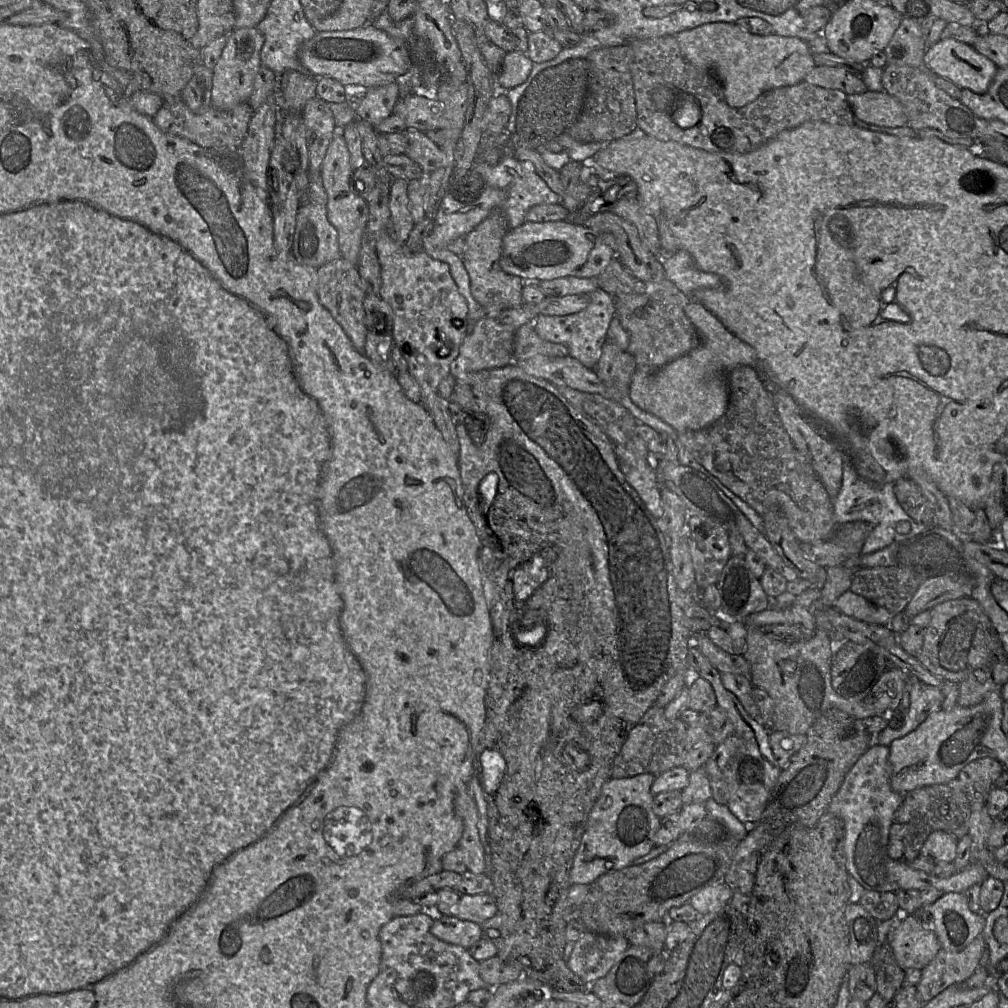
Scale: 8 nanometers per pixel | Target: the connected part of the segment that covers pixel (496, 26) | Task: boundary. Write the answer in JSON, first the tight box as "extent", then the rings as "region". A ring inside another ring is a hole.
{"extent":[484,18,529,52],"region":[[[490,18],[485,24],[484,33],[493,44],[506,52],[527,52],[529,32],[524,26],[508,28],[497,19]]]}

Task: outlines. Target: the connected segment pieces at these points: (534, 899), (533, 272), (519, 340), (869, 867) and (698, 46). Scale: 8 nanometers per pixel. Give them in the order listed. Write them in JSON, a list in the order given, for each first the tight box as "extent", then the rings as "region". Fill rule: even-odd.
[{"extent":[450,363,721,991],"region":[[[512,363],[502,368],[472,372],[457,378],[450,401],[460,407],[456,430],[460,444],[458,468],[463,500],[480,541],[479,558],[482,572],[485,570],[494,587],[493,606],[490,611],[494,641],[490,652],[490,682],[485,695],[486,719],[476,746],[475,761],[475,769],[488,803],[488,840],[492,850],[491,895],[497,905],[496,915],[481,924],[483,938],[496,946],[497,956],[502,961],[518,967],[522,971],[522,976],[559,991],[583,991],[589,986],[568,968],[564,960],[567,924],[564,919],[564,907],[571,885],[570,871],[585,832],[588,816],[603,784],[612,775],[614,759],[629,732],[647,710],[655,705],[664,685],[679,673],[689,671],[691,676],[695,676],[688,666],[693,636],[705,633],[721,620],[714,611],[702,604],[701,588],[696,586],[689,590],[681,590],[676,585],[669,549],[658,526],[660,518],[655,518],[647,510],[637,492],[625,479],[619,468],[612,440],[598,425],[567,401],[556,386],[526,374]],[[534,554],[543,557],[548,569],[548,578],[524,603],[519,603],[513,593],[512,571]],[[541,627],[546,627],[546,634],[541,642],[534,642],[535,639],[530,638],[536,631],[541,630]],[[594,700],[602,702],[601,714],[590,722],[581,723],[576,720],[573,716],[574,710],[585,707],[585,703]],[[568,744],[577,747],[575,757],[567,754]]]},{"extent":[500,219,616,280],"region":[[[569,219],[528,222],[509,229],[503,238],[500,266],[508,274],[523,280],[553,280],[575,276],[598,278],[616,257],[616,241],[612,234],[595,231]]]},{"extent":[513,323,568,361],"region":[[[527,323],[515,330],[513,361],[527,360],[535,356],[561,357],[568,355],[567,347],[541,339],[534,323]]]},{"extent":[828,745,932,892],"region":[[[883,745],[869,746],[867,751],[855,762],[845,775],[843,782],[833,796],[828,811],[839,817],[844,826],[845,867],[865,890],[896,892],[901,889],[925,890],[932,886],[932,875],[908,867],[903,860],[892,859],[887,852],[889,829],[893,814],[903,803],[903,795],[893,791],[888,774],[889,748]]]},{"extent":[675,23,816,108],"region":[[[708,23],[675,35],[684,58],[714,75],[722,85],[726,103],[741,108],[766,91],[804,81],[816,65],[807,43],[796,37],[751,34],[735,23]]]}]

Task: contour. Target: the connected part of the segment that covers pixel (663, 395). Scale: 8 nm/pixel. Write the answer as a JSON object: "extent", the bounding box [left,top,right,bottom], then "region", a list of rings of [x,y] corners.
{"extent":[629,300,755,432],"region":[[[691,300],[685,313],[699,336],[699,345],[688,354],[654,372],[636,369],[629,395],[640,409],[656,416],[676,432],[697,431],[724,417],[729,409],[728,373],[738,366],[755,366],[755,349],[732,334],[701,303]]]}

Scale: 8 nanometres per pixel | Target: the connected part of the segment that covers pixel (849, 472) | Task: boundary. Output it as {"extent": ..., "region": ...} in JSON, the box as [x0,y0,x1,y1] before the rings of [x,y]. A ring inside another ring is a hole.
{"extent":[833,460,925,554],"region":[[[848,460],[844,461],[842,469],[842,486],[833,500],[834,519],[837,525],[853,521],[865,521],[873,525],[874,528],[863,545],[862,554],[876,552],[895,541],[910,538],[925,530],[925,525],[916,522],[901,507],[894,494],[892,483],[875,485],[864,480]]]}

